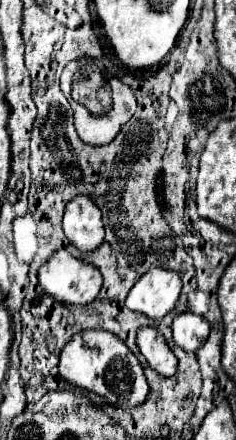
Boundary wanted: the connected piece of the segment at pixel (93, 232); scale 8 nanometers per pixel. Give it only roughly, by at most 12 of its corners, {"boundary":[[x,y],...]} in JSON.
{"boundary":[[90,198],[68,202],[62,228],[80,252],[104,242],[102,214]]}

